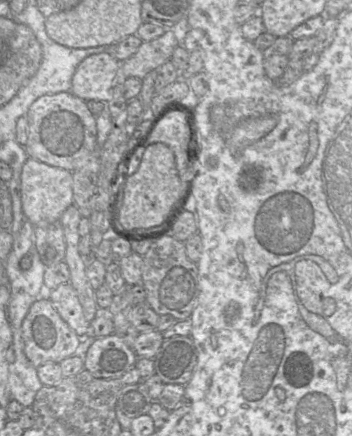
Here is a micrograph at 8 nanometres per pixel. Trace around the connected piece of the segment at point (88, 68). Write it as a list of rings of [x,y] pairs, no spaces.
[[[107,52],[92,54],[78,65],[72,78],[70,92],[84,101],[108,102],[112,97],[112,89],[120,77],[120,62],[115,57]]]

